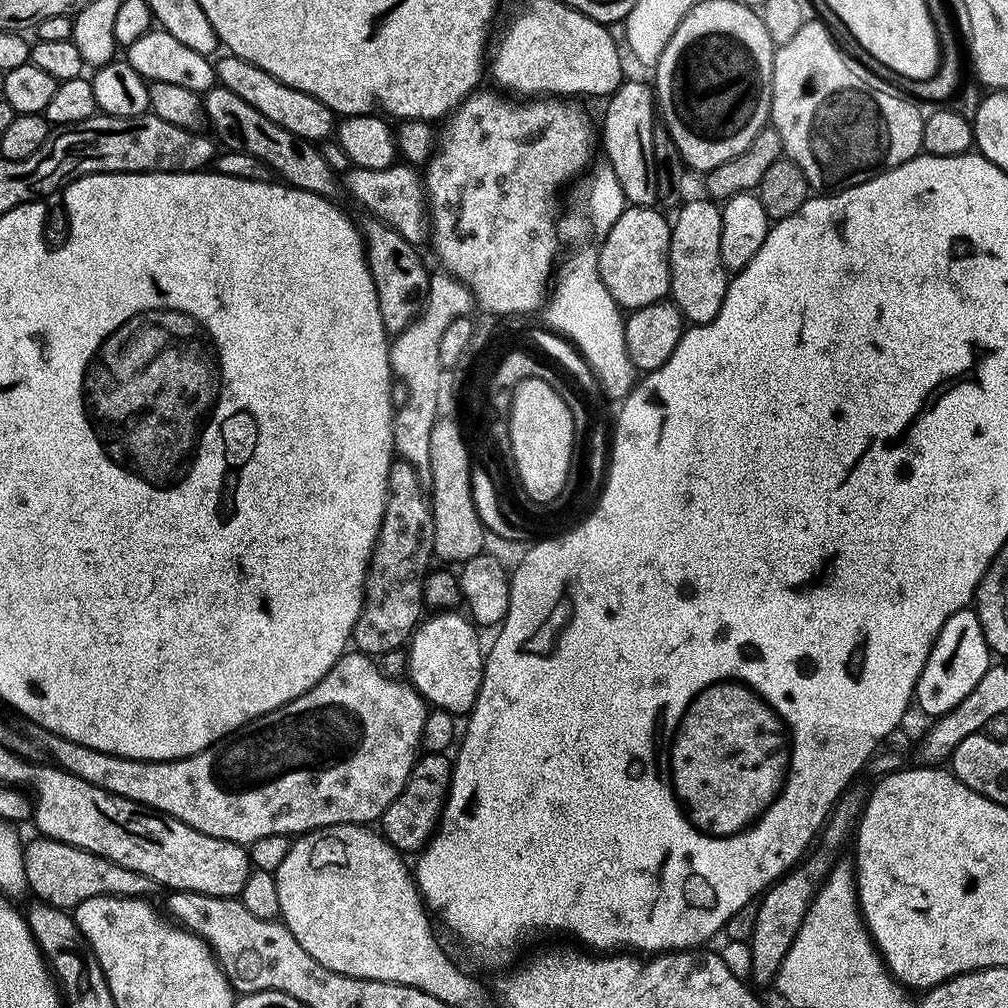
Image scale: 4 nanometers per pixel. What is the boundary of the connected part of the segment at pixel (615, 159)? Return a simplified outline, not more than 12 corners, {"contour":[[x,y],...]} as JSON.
{"contour":[[625,79],[604,108],[604,152],[625,201],[657,203],[654,92]]}

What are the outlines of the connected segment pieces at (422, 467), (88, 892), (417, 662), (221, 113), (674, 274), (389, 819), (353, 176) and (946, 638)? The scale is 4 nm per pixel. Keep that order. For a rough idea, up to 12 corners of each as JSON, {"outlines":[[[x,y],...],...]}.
{"outlines":[[[440,270],[424,306],[388,346],[409,398],[395,409],[395,455],[431,481],[430,430],[446,370],[438,342],[474,308]],[[36,836],[29,891],[64,911],[160,885],[84,848]],[[440,610],[407,641],[407,679],[433,709],[472,711],[485,653]],[[225,88],[202,99],[221,145],[260,159],[283,183],[335,197],[338,173]],[[685,199],[671,221],[672,303],[689,325],[722,310],[721,205]],[[421,755],[378,821],[401,854],[436,831],[452,760]],[[404,162],[350,166],[340,186],[407,241],[427,237],[426,190]],[[950,614],[922,666],[915,707],[946,715],[993,660],[982,622]]]}

